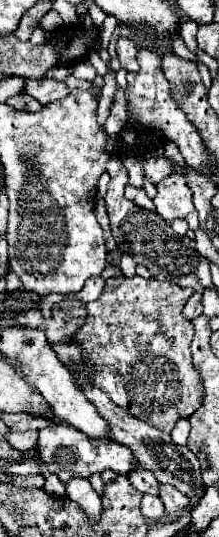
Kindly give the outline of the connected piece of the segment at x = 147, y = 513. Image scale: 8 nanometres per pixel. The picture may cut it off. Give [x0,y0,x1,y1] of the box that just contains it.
[142,495,164,521]

